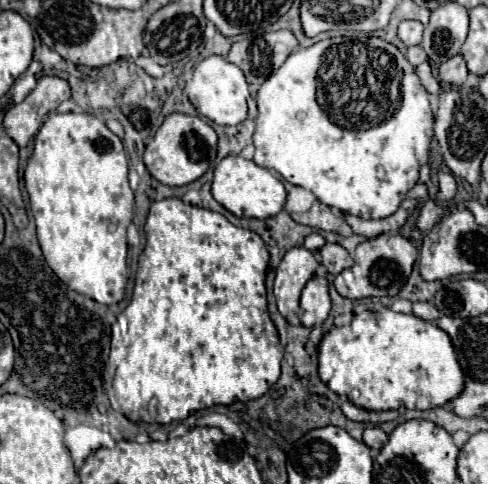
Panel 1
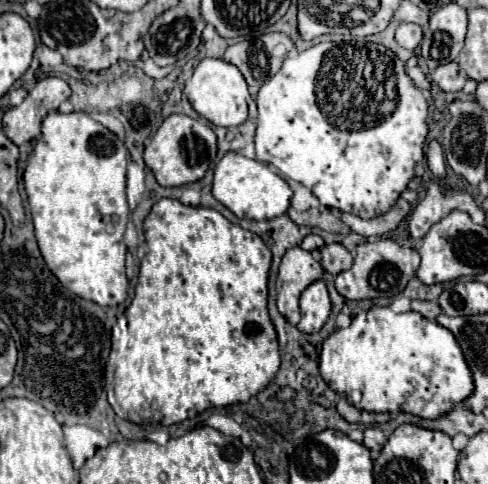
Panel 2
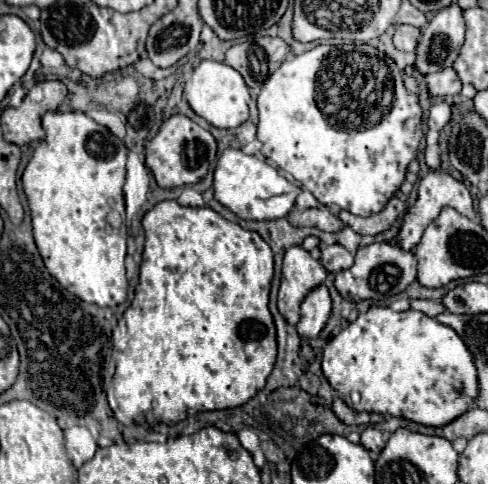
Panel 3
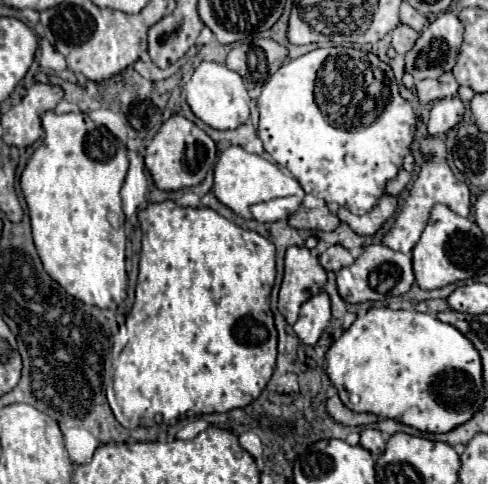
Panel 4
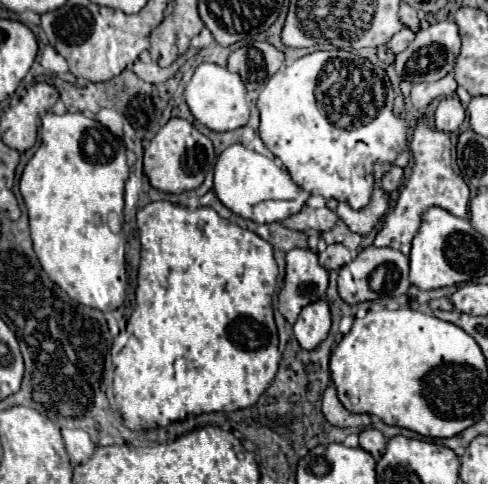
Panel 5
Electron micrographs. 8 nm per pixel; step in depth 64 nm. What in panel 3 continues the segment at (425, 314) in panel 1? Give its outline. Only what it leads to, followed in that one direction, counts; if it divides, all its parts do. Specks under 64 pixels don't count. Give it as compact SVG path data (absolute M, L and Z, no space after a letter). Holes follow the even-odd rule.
M414 300L414 302L412 302L412 308L424 312L424 314L428 314L428 316L432 316L432 318L446 310L444 304L438 302L438 300Z

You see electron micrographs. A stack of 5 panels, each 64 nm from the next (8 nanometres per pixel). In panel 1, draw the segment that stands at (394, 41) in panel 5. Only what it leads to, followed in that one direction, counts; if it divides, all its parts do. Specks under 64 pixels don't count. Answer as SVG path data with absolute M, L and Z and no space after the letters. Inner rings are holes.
M404 20L398 26L398 38L406 44L406 48L420 44L422 42L422 32L424 32L424 26L416 20Z

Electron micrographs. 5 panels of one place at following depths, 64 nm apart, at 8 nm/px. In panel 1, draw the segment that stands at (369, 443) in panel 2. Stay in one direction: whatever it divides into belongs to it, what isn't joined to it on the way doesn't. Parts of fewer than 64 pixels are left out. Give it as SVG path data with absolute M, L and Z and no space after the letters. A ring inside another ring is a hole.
M368 426L364 430L364 444L372 450L380 450L386 444L386 440L388 440L388 434L378 426Z

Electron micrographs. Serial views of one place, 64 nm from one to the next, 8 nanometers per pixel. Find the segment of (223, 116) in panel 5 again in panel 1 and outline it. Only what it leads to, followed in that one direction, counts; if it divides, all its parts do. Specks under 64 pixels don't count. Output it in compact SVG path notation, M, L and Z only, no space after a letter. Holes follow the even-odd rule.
M208 56L208 58L204 58L196 66L194 76L192 76L190 84L186 84L184 92L188 94L188 98L190 98L192 106L196 108L196 112L202 114L202 116L206 116L214 124L236 126L248 114L246 100L248 100L250 92L248 92L246 78L244 78L244 74L242 74L242 70L238 66L234 66L232 62L228 62L222 56Z

